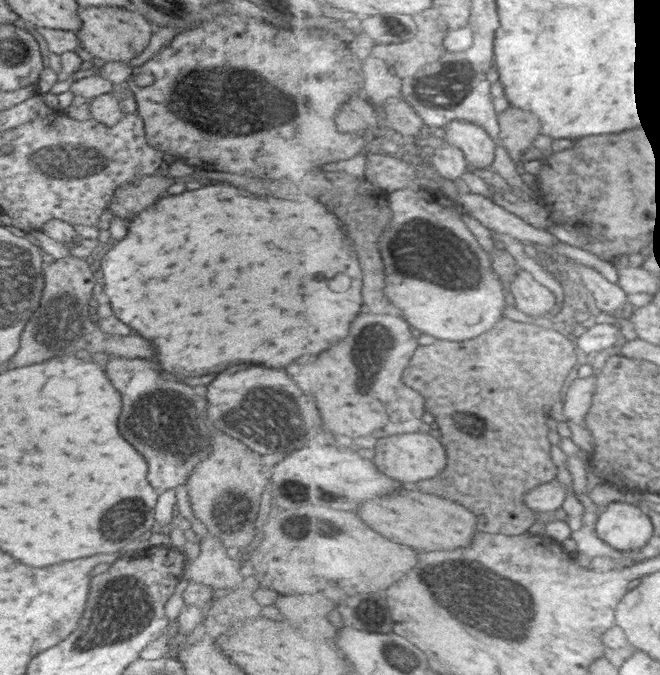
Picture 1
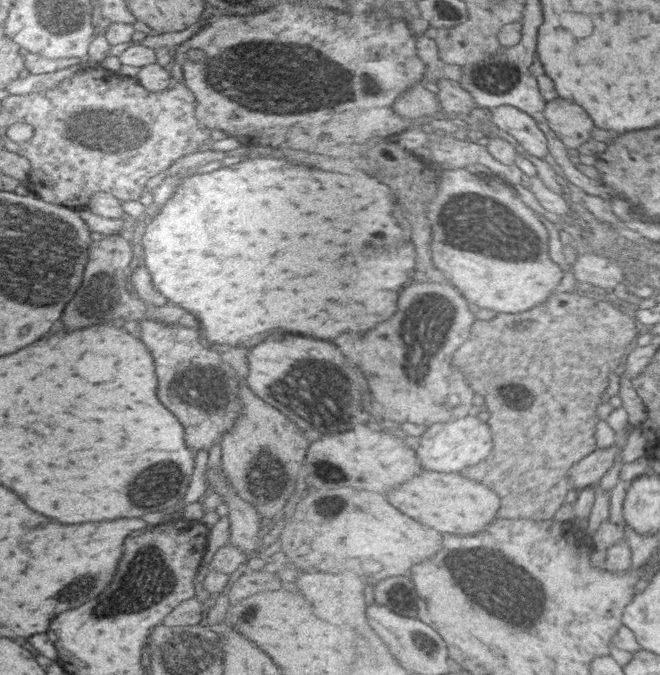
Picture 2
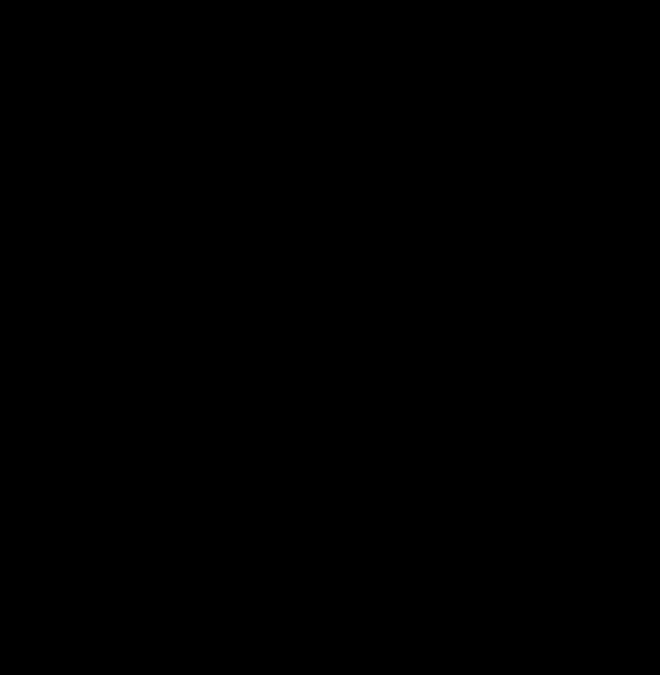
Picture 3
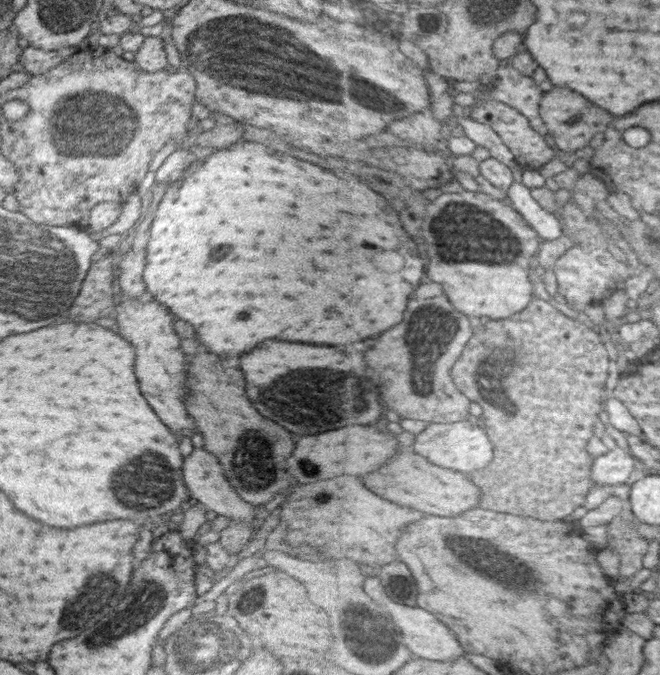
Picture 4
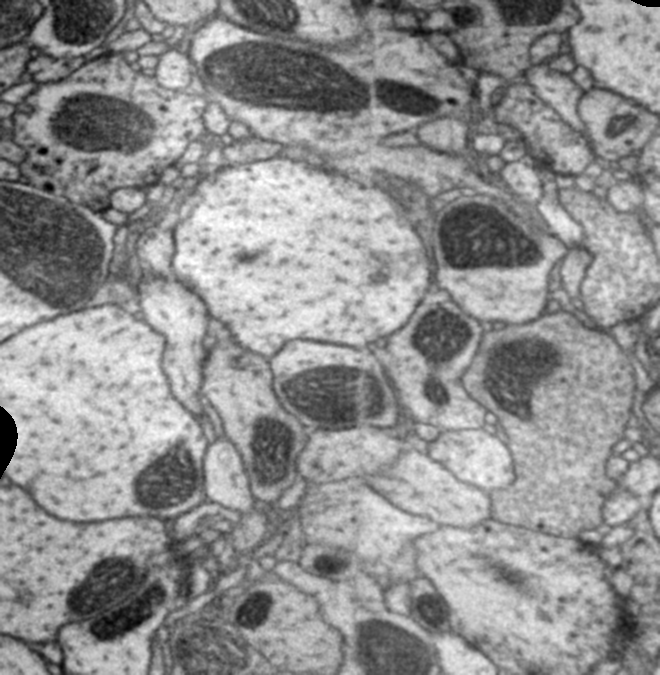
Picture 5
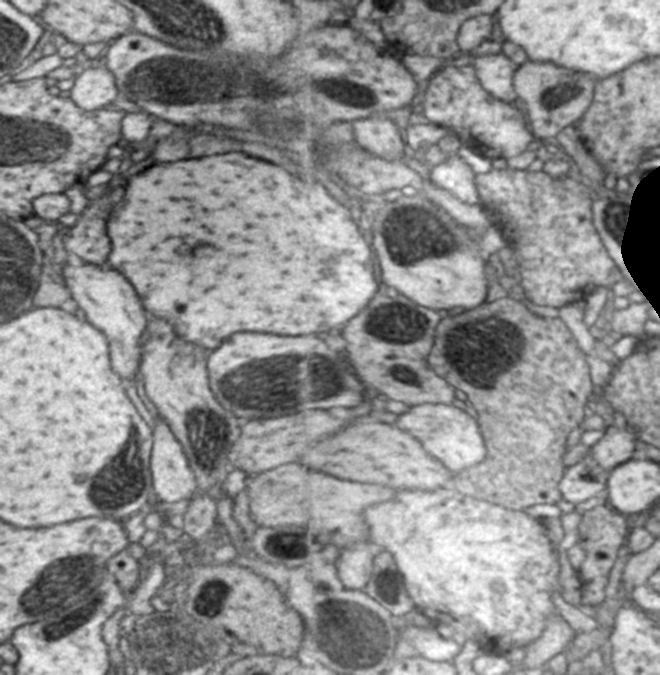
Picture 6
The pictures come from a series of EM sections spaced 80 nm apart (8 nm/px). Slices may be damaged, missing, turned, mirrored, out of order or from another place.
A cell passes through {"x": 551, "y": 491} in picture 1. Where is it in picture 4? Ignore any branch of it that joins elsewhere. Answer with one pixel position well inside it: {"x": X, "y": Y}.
{"x": 612, "y": 470}

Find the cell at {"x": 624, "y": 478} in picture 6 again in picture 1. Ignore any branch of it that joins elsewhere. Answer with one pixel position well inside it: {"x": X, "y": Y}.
{"x": 627, "y": 527}

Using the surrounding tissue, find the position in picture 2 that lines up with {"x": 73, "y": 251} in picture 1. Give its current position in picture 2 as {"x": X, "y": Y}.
{"x": 117, "y": 224}

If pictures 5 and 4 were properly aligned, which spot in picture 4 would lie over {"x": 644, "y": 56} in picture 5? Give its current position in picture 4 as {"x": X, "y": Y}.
{"x": 601, "y": 51}

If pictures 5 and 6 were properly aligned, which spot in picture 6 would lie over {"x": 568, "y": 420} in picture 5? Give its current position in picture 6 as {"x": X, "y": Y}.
{"x": 529, "y": 400}

